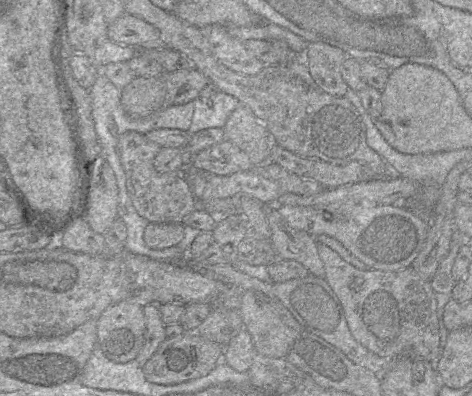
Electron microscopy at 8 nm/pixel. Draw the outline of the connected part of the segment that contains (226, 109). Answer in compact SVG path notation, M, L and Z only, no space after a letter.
M218 91L208 99L194 100L194 112L187 132L193 135L208 128L224 128L229 115L239 106L232 96Z

